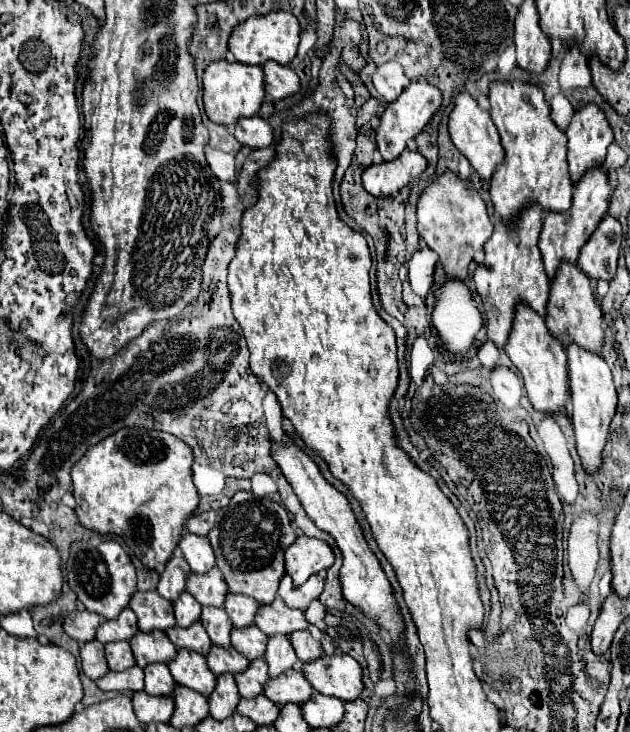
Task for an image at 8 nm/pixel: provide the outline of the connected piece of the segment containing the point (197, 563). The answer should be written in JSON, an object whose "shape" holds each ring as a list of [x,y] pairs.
{"shape":[[[185,534],[181,538],[179,546],[181,546],[181,552],[193,572],[205,574],[215,566],[215,554],[213,554],[213,548],[211,548],[207,536]]]}

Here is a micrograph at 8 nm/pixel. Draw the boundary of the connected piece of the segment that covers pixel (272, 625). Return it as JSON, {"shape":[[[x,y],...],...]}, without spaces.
{"shape":[[[275,598],[271,604],[259,608],[255,626],[267,636],[275,634],[291,636],[297,630],[309,630],[311,624],[305,618],[303,610],[293,610],[281,598]]]}

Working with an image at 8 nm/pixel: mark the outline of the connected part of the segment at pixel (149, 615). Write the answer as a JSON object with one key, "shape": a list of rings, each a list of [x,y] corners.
{"shape":[[[135,592],[129,608],[137,612],[141,632],[153,632],[153,630],[165,632],[177,626],[173,616],[173,604],[163,596],[159,596],[157,592]]]}

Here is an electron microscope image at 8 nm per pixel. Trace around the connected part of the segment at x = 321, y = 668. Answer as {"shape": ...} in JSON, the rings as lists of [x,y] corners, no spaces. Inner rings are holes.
{"shape":[[[349,654],[323,656],[303,668],[313,688],[325,696],[339,698],[343,702],[361,698],[363,692],[363,668]]]}

